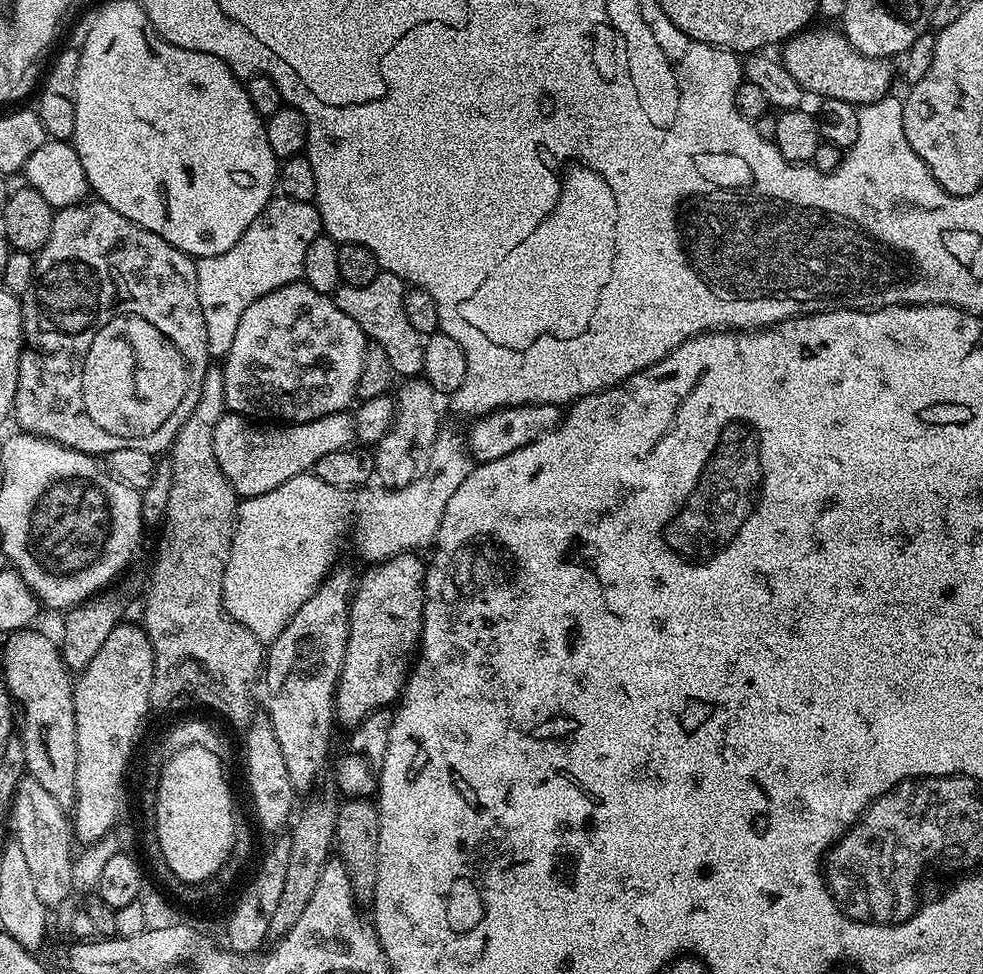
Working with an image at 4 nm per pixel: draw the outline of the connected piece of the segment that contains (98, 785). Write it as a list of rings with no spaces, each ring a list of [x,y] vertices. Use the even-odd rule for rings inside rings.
[[[120,622],[110,631],[110,636],[94,655],[89,666],[75,677],[72,689],[76,737],[78,738],[78,774],[76,775],[76,802],[71,817],[75,839],[84,846],[96,844],[117,827],[116,815],[120,812],[120,795],[124,792],[124,775],[140,736],[140,727],[153,707],[152,683],[154,682],[154,650],[147,632],[139,623]]]

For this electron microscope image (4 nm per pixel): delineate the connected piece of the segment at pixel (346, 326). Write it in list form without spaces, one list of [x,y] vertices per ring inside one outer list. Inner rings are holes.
[[[303,282],[282,286],[262,298],[258,298],[258,302],[250,302],[250,306],[246,306],[246,314],[242,314],[242,322],[238,322],[234,342],[230,342],[230,350],[222,360],[224,407],[229,413],[240,413],[245,418],[255,418],[260,422],[287,422],[289,424],[308,423],[311,420],[322,418],[324,415],[345,411],[349,407],[347,404],[351,400],[357,399],[356,387],[362,374],[365,347],[364,331],[358,326],[358,322],[354,322],[354,318],[350,318],[350,314],[342,314],[342,310],[338,310],[335,299],[331,295],[314,290],[309,284]]]

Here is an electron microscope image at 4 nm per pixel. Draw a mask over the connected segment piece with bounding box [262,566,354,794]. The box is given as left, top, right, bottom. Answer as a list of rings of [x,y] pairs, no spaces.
[[[333,567],[328,577],[320,583],[318,590],[306,602],[302,602],[302,610],[298,610],[298,614],[294,614],[294,618],[290,618],[290,622],[282,630],[282,634],[278,634],[276,640],[271,641],[266,648],[266,663],[262,669],[262,692],[264,688],[264,708],[266,718],[270,722],[274,730],[274,738],[278,738],[278,746],[282,746],[282,759],[286,762],[286,770],[290,774],[290,786],[293,793],[300,792],[311,793],[312,787],[316,784],[316,779],[324,772],[324,767],[328,764],[328,743],[332,740],[332,724],[334,725],[334,705],[336,703],[336,683],[340,681],[340,671],[342,670],[342,662],[346,658],[346,642],[348,641],[348,606],[352,603],[352,593],[354,591],[354,576],[352,580],[352,572],[348,568]]]

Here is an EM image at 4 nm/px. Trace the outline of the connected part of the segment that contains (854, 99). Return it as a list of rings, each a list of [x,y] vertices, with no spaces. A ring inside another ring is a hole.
[[[815,28],[796,33],[791,40],[783,45],[782,63],[784,68],[789,71],[791,78],[794,78],[805,93],[813,92],[816,98],[841,100],[863,106],[878,102],[883,96],[887,96],[893,91],[892,68],[888,65],[891,63],[887,59],[879,56],[867,56],[854,50],[854,46],[850,46],[850,42],[844,36],[843,31],[836,29],[835,32],[832,28]]]

